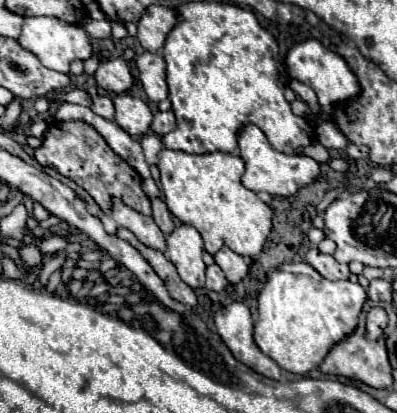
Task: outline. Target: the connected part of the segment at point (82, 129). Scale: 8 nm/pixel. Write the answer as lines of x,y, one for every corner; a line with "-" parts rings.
54,121
48,125
48,131
44,133
42,145
34,151
36,161
42,167
56,169
60,175
72,179
82,189
90,193
90,197
98,203
98,207
110,215
112,211
112,199
120,199
124,205
132,207
134,211
142,215
152,215
150,199
142,191
142,179
140,175
122,161
104,141
104,137
86,121

